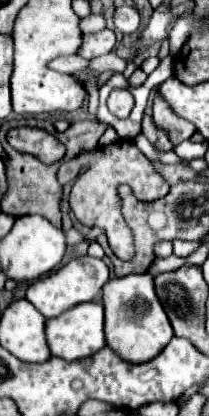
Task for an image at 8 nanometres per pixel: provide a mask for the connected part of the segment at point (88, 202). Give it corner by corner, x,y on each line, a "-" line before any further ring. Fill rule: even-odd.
120,139
116,143
110,143
106,147
98,147
96,151
86,151
80,157
80,165
86,167
86,171
82,171
76,177
76,181
74,181
72,189
70,189
70,195
68,195
70,209
74,211
76,219
82,225
98,227
108,235
110,249
114,251
114,255
118,259
130,261
134,257
134,237
132,237
130,227
124,225
124,217
120,219
120,201
116,197
118,183
130,185
136,199
140,199
140,201
162,199
170,191
170,185
154,169
154,165
144,157
144,153
132,141
124,141
124,139

